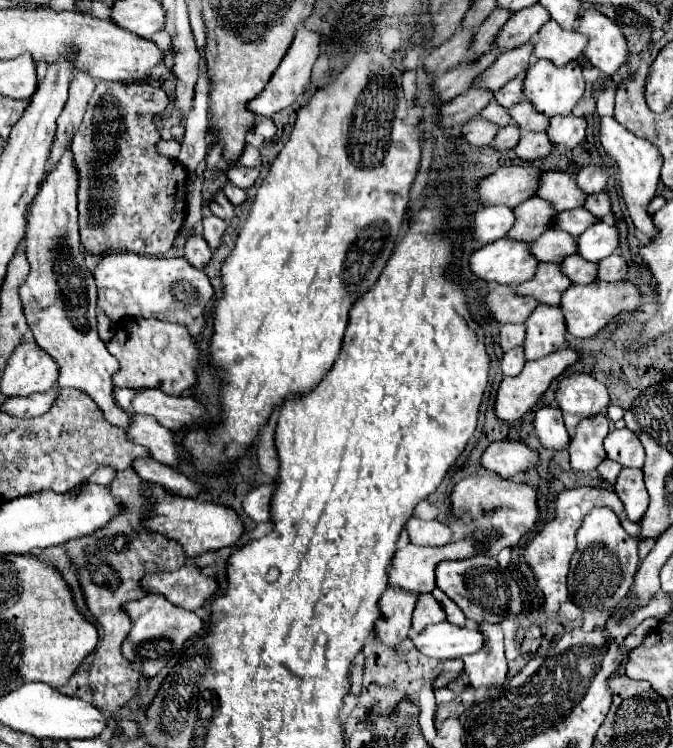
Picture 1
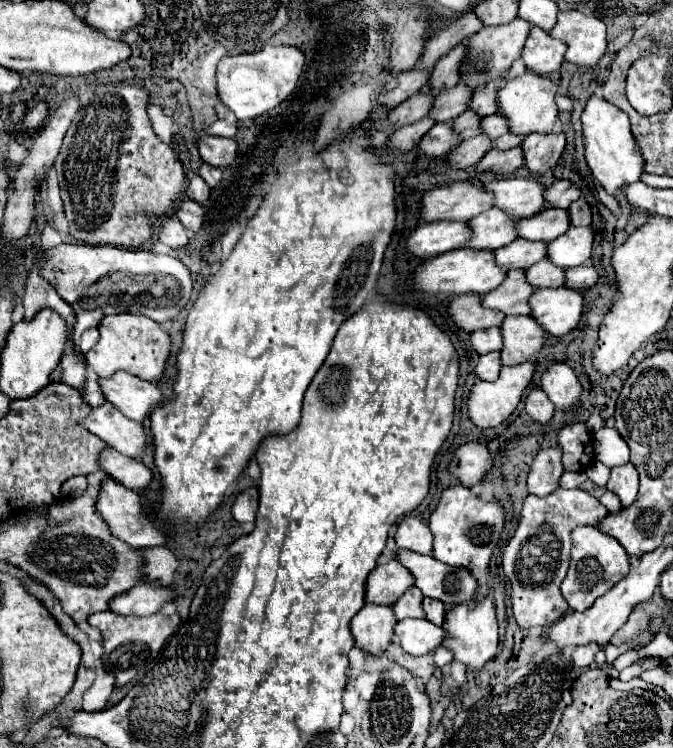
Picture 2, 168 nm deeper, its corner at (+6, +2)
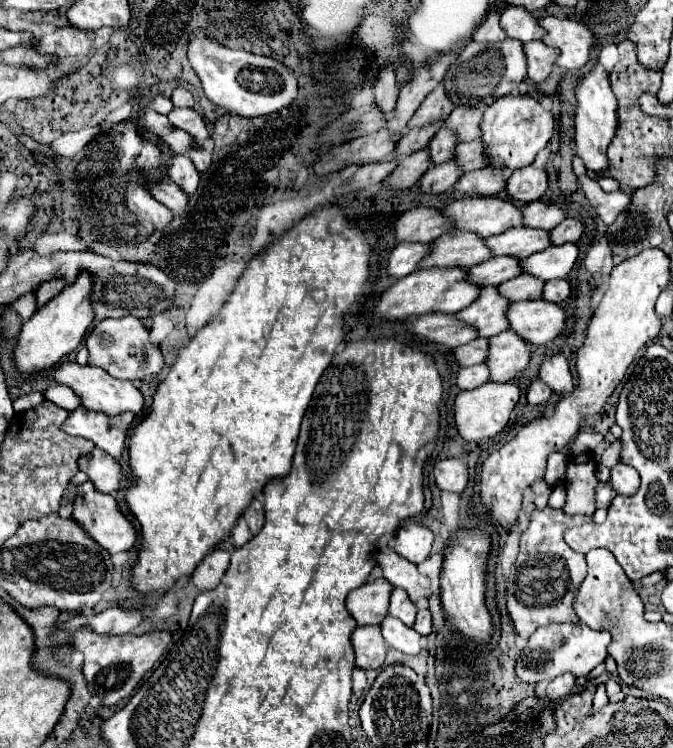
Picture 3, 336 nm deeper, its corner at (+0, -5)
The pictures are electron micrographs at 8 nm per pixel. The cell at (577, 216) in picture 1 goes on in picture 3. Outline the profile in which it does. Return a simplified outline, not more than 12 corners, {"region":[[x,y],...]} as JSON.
{"region":[[513,227],[487,239],[493,255],[529,257],[551,245],[549,231]]}

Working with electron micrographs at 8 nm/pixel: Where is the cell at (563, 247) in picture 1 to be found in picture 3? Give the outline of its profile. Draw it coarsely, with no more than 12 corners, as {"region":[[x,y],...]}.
{"region":[[493,257],[467,269],[477,285],[501,285],[523,273],[521,259]]}

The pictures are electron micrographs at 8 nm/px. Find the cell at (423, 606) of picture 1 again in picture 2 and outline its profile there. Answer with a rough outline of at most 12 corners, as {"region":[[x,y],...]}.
{"region":[[409,588],[391,608],[397,620],[423,618],[419,588]]}

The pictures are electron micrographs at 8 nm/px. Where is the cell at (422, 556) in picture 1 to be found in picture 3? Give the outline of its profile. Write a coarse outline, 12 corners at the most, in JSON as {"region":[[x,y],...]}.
{"region":[[381,577],[351,591],[357,625],[387,617],[395,587]]}

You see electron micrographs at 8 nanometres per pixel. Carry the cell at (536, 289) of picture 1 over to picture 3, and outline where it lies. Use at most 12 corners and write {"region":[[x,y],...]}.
{"region":[[483,287],[457,317],[493,337],[509,329],[511,301],[497,287]]}

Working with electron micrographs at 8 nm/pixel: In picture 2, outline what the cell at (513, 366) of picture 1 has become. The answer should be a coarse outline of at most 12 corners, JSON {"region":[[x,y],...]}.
{"region":[[499,352],[483,354],[475,366],[479,380],[497,380]]}

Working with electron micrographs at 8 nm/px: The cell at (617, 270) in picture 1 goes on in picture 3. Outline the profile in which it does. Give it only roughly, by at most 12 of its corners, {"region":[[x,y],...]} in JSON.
{"region":[[567,279],[545,283],[545,299],[563,303],[573,293]]}

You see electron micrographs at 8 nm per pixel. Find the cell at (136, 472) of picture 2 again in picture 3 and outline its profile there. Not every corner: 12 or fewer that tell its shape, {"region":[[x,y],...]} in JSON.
{"region":[[103,449],[79,459],[95,489],[117,493],[129,483],[121,465]]}

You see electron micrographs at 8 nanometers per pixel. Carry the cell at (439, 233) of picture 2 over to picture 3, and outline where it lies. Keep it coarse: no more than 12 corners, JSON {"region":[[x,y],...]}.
{"region":[[399,243],[389,275],[405,277],[431,253],[429,243]]}

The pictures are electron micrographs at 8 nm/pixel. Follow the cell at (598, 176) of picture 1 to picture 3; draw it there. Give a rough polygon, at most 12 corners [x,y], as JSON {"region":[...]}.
{"region":[[531,201],[525,227],[551,231],[567,217],[557,203]]}

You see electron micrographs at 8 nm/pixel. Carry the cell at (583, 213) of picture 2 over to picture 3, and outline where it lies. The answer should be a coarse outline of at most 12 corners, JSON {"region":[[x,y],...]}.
{"region":[[565,219],[551,229],[551,243],[577,243],[583,235],[581,219]]}

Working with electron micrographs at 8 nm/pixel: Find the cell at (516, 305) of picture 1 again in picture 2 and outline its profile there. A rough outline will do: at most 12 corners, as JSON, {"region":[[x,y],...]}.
{"region":[[473,294],[451,298],[447,314],[465,332],[505,318]]}

